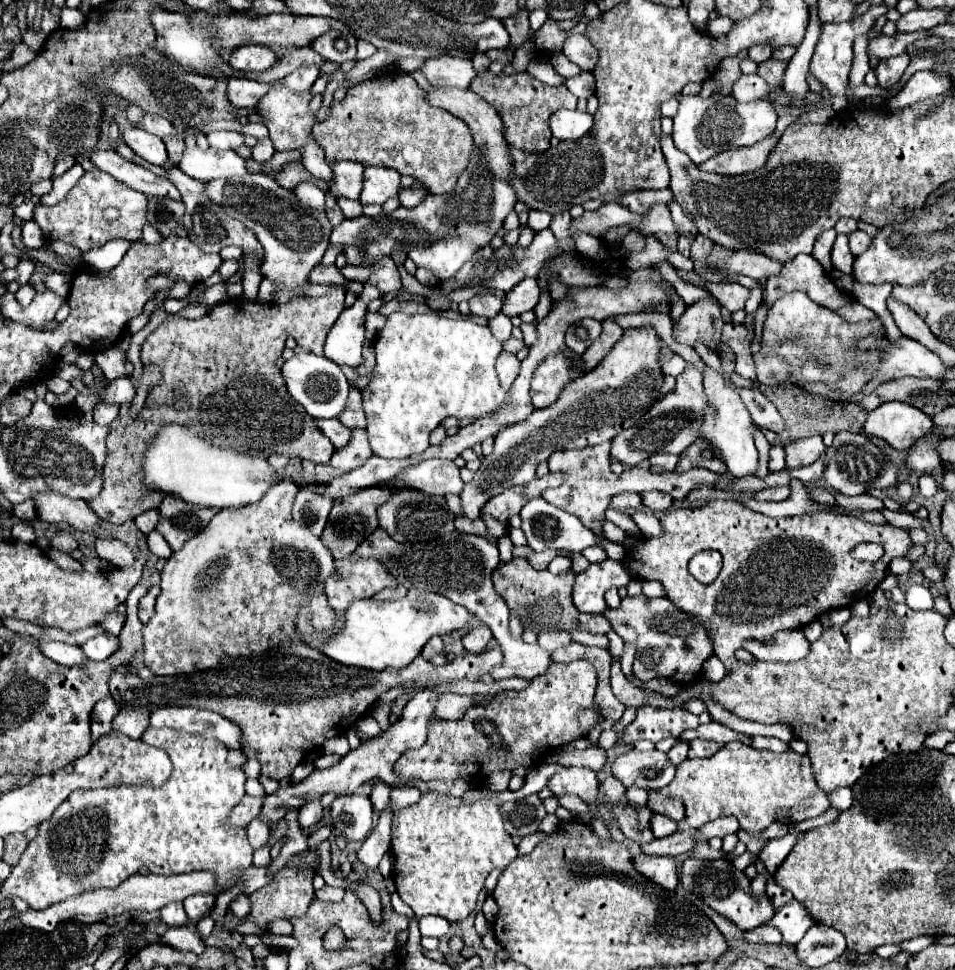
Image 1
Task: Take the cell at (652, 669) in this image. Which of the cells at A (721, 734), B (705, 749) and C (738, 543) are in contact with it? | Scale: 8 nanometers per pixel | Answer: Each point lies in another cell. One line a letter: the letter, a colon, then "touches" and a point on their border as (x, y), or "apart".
A: apart
B: apart
C: touches (696, 617)

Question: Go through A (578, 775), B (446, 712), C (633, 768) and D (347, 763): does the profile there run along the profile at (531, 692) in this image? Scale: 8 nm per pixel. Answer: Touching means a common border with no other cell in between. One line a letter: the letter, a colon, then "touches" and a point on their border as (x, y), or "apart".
A: apart
B: touches (464, 712)
C: apart
D: touches (410, 748)

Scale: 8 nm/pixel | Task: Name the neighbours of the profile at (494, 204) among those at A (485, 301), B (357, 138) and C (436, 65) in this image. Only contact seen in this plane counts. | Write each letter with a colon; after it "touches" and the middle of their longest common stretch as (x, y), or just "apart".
A: apart
B: touches (463, 122)
C: touches (452, 86)

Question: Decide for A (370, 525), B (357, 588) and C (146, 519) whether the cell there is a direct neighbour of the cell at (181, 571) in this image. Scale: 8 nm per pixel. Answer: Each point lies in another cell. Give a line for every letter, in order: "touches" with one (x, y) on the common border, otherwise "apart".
A: touches (327, 548)
B: touches (326, 580)
C: apart

